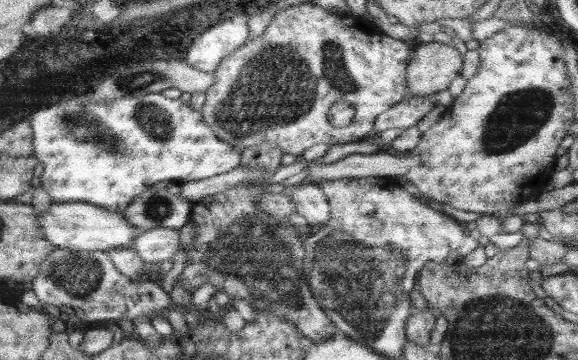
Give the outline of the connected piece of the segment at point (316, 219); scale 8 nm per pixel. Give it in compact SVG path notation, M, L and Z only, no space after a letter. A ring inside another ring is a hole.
M304 181L286 190L295 213L305 219L307 229L312 230L329 220L329 208L325 195L315 182Z

